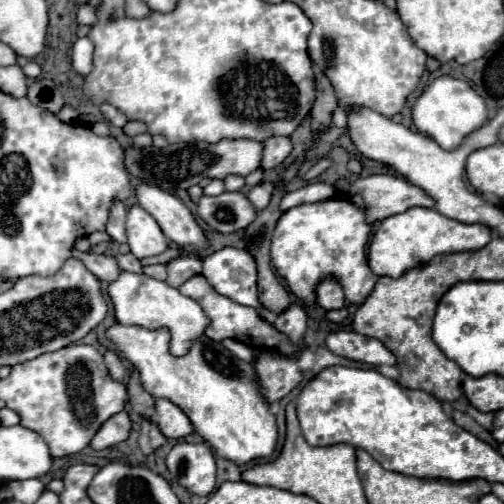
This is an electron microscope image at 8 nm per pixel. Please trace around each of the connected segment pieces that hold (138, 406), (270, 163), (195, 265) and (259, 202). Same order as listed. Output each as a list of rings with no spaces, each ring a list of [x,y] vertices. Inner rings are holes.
[[[134,370],[130,374],[130,380],[128,380],[128,394],[130,394],[130,404],[132,404],[132,410],[144,418],[150,418],[154,414],[154,398],[142,388],[140,384],[140,374],[138,370]]]
[[[272,136],[272,138],[264,140],[262,146],[264,146],[264,150],[262,150],[260,168],[264,168],[264,170],[276,168],[292,152],[292,140],[288,136]]]
[[[184,256],[184,258],[176,258],[174,262],[168,262],[168,268],[170,268],[170,282],[182,284],[188,278],[202,272],[202,260],[192,258],[192,256]]]
[[[262,182],[262,184],[254,186],[254,188],[248,192],[248,200],[250,200],[250,204],[254,206],[256,212],[262,212],[262,210],[270,204],[272,190],[274,190],[274,186],[272,186],[270,182]]]

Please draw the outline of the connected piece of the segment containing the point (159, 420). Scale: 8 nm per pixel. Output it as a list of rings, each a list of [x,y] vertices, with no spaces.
[[[166,398],[156,400],[156,418],[154,420],[166,438],[178,440],[178,438],[184,438],[194,432],[188,416]]]

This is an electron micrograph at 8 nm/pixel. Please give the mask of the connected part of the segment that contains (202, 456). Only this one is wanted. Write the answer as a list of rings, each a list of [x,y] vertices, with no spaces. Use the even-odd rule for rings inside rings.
[[[204,442],[176,444],[166,456],[166,466],[190,494],[208,496],[216,488],[216,460]]]

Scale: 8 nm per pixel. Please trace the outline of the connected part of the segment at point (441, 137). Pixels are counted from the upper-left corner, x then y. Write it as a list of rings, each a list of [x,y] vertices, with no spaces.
[[[440,76],[432,80],[432,84],[414,100],[412,104],[412,120],[414,126],[436,140],[444,150],[452,150],[462,142],[462,138],[476,128],[484,126],[486,120],[486,104],[484,98],[478,96],[472,86],[464,80],[456,80],[450,76]]]

